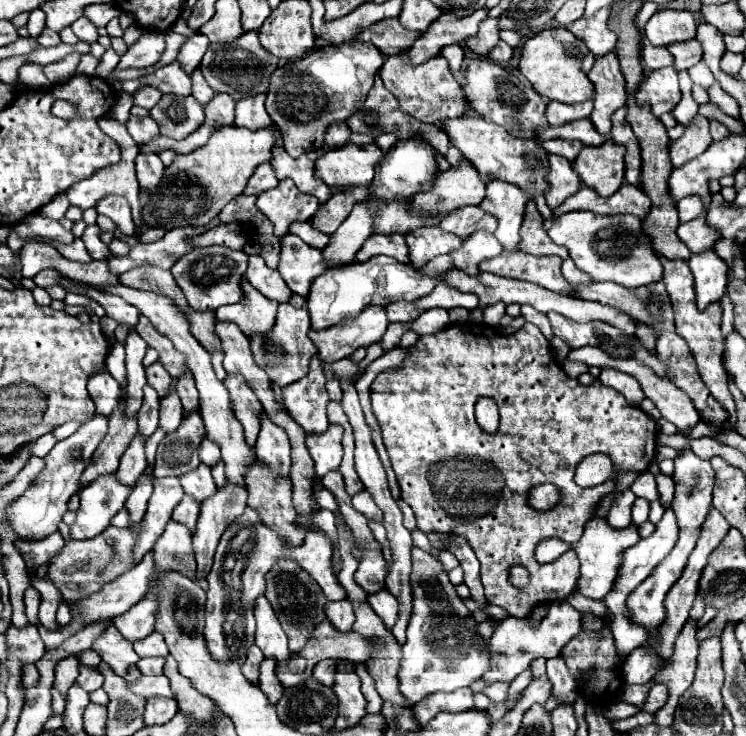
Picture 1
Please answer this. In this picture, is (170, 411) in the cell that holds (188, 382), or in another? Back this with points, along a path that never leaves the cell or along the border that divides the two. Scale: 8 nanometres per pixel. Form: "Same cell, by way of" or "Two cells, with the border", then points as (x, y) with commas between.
Two cells, with the border (177, 380), (177, 392), (180, 396), (183, 405), (183, 419)

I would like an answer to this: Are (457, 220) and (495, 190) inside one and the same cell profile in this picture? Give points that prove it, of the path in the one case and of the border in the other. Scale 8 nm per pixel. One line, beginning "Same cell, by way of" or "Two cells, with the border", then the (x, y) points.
Two cells, with the border (480, 206), (482, 209), (484, 209), (484, 211), (487, 211), (489, 214), (492, 214), (497, 219), (499, 225), (497, 226), (496, 232), (494, 234)

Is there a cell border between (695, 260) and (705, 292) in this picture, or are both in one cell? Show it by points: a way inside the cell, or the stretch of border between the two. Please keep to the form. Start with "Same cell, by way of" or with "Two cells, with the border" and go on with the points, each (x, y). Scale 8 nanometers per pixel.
Same cell, by way of (699, 276)

